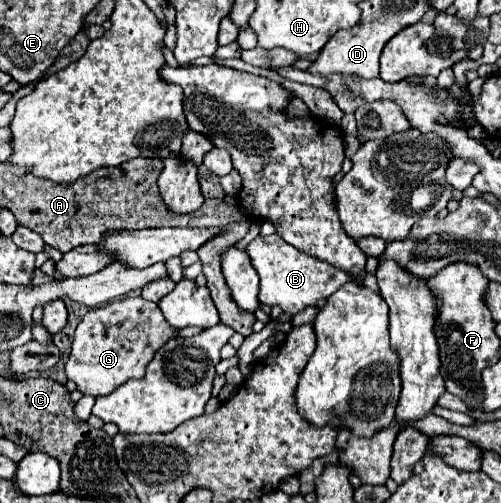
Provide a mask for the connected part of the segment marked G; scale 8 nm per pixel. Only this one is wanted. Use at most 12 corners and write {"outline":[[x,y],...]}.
{"outline":[[124,297],[84,315],[66,375],[84,395],[142,379],[178,329]]}

